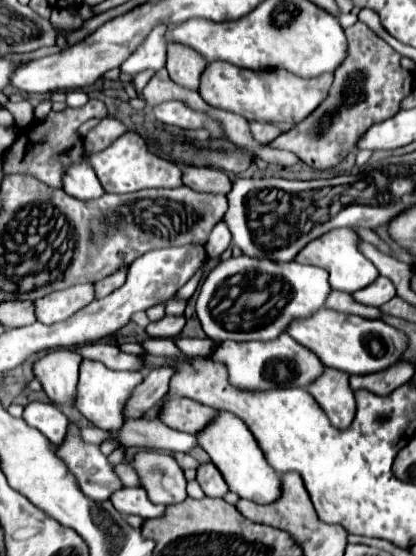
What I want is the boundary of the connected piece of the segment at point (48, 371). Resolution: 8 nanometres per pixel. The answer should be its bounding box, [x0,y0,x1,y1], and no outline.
[33,351,81,407]

